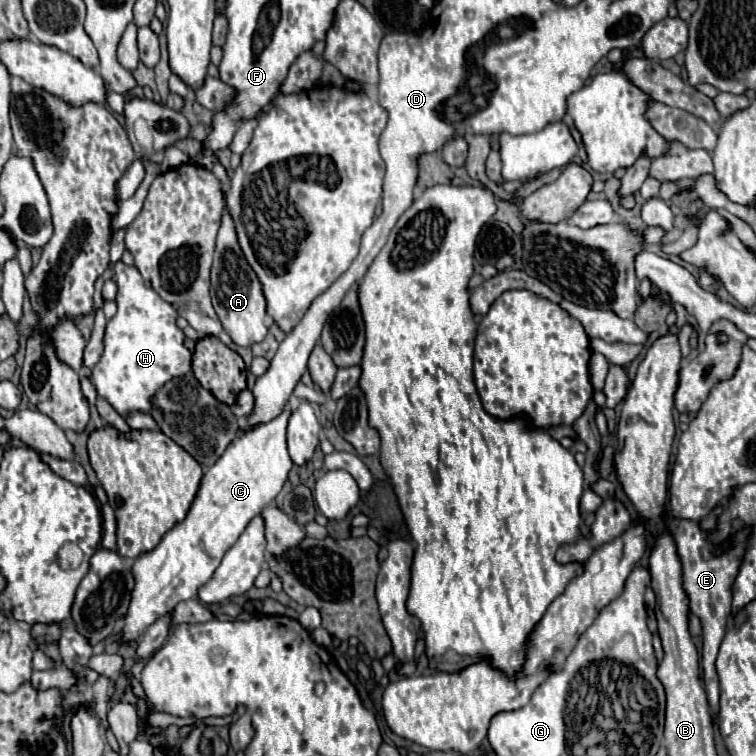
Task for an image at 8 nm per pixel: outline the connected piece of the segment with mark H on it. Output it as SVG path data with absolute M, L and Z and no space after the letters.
M119 261L115 265L117 277L117 313L107 321L105 351L91 371L91 383L97 395L111 403L111 407L127 419L131 413L149 413L153 397L171 379L183 377L191 371L191 351L185 347L185 335L177 327L177 311L163 301L153 289L145 287L143 277L135 267Z

